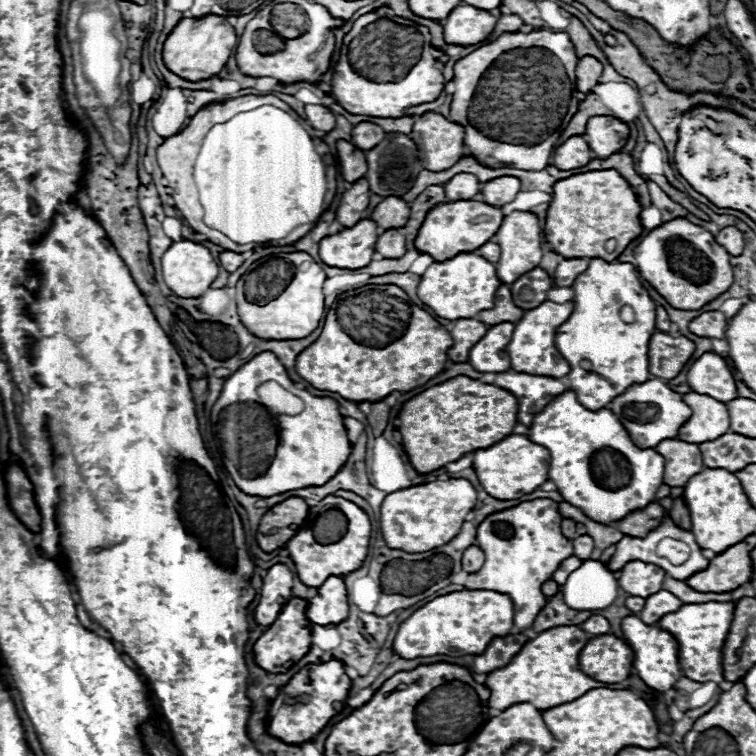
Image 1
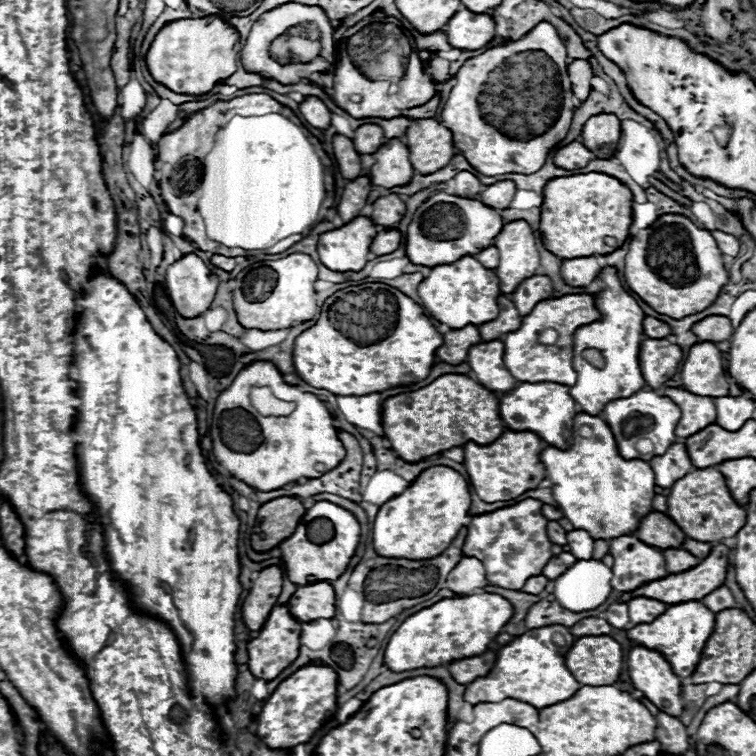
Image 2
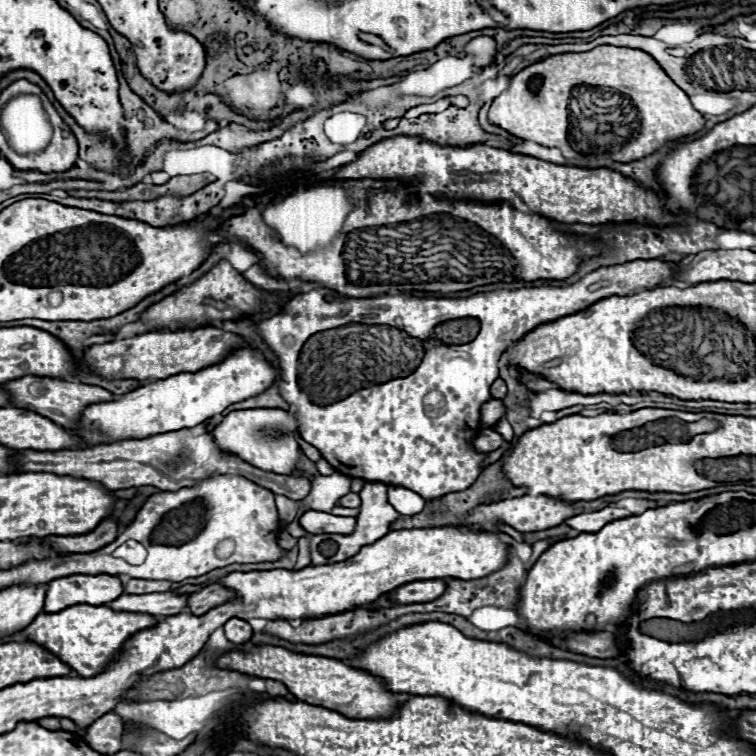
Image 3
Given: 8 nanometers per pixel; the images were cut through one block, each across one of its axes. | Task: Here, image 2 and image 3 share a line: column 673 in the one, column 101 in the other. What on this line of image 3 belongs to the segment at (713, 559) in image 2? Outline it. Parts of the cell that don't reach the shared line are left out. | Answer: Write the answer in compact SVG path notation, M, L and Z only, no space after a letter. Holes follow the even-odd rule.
M72 574L50 582L46 592L44 612L58 612L74 604L100 606L100 604L112 602L120 594L122 594L122 584L116 576Z

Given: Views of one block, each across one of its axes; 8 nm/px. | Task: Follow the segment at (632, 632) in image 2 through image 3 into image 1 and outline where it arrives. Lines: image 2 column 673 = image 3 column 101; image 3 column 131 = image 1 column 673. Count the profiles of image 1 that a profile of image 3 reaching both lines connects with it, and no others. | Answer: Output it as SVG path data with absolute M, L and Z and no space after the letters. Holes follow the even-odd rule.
M702 602L702 604L682 604L680 610L670 612L656 622L658 628L670 632L678 642L678 662L686 678L696 682L722 682L722 644L730 630L734 614L732 602Z

